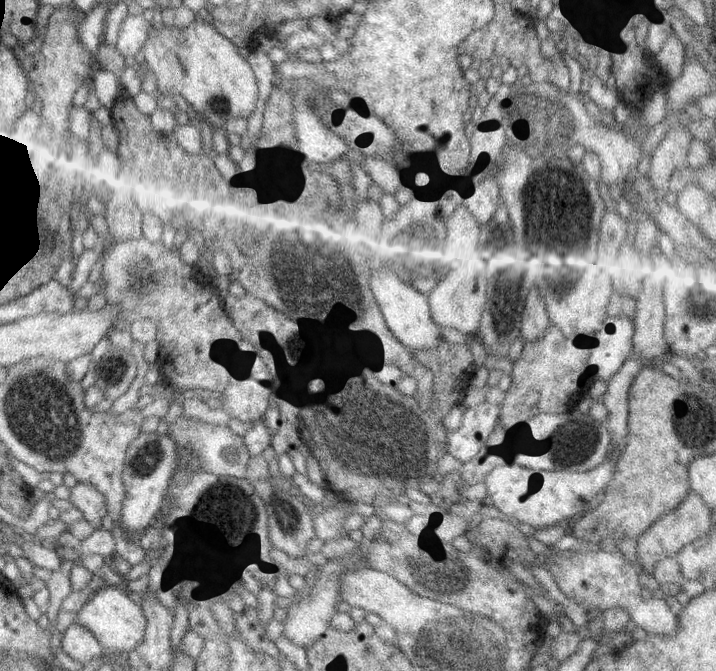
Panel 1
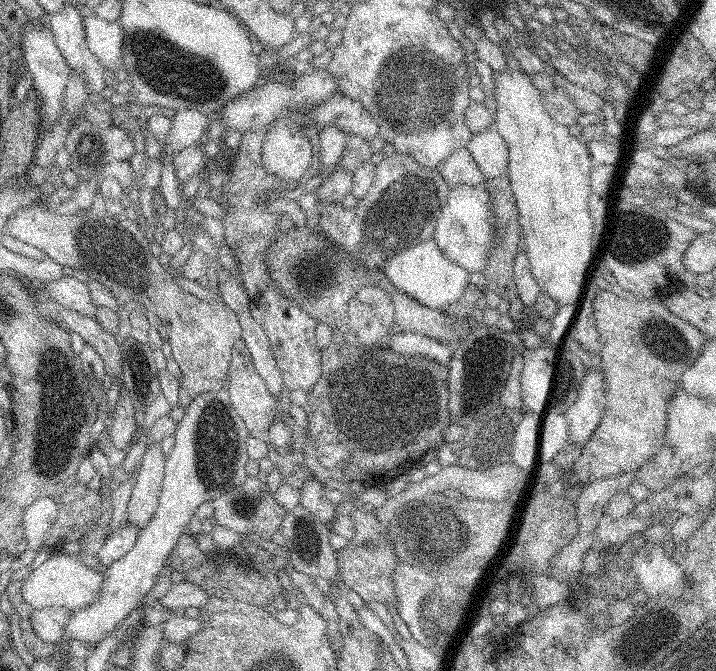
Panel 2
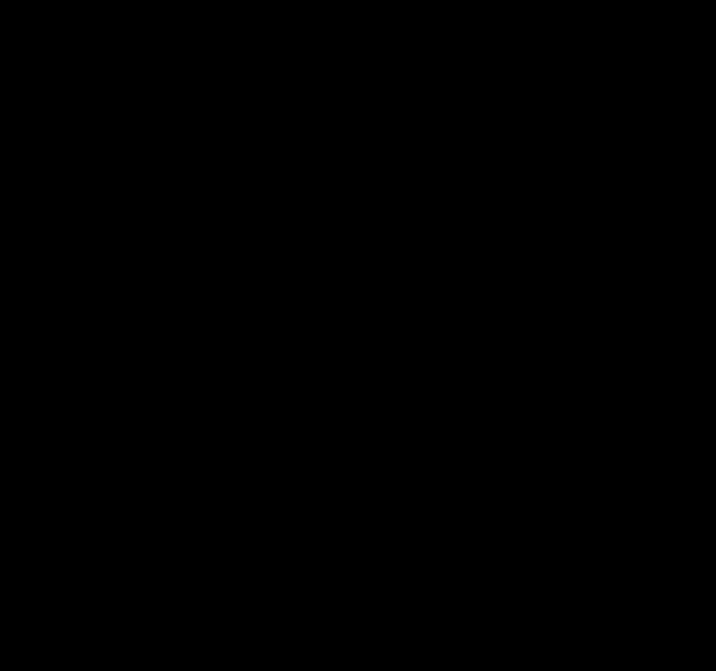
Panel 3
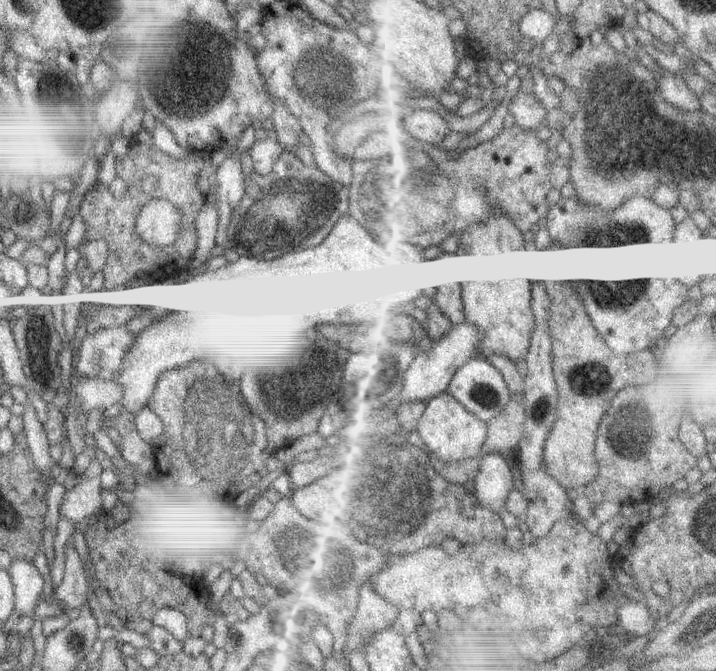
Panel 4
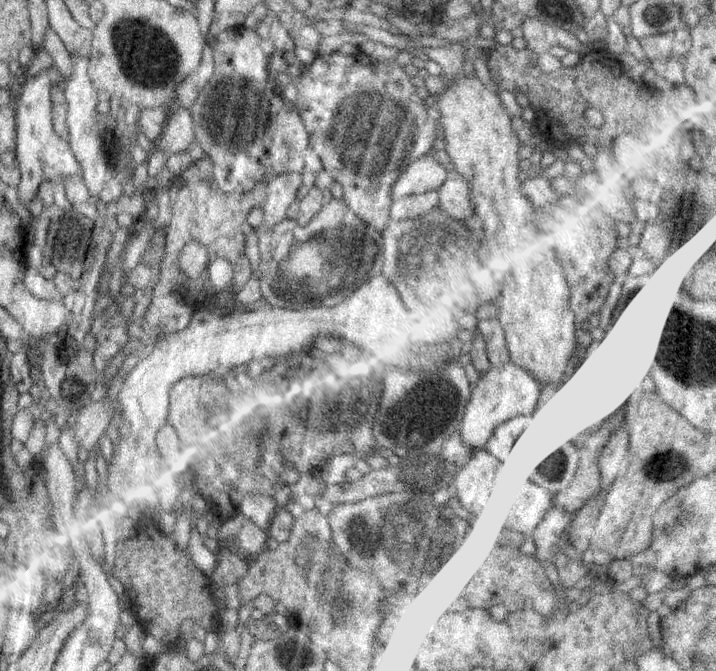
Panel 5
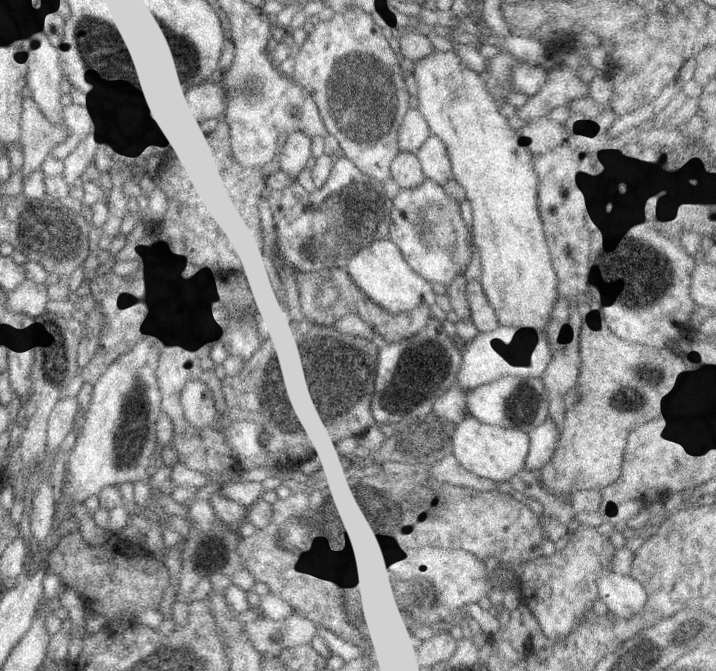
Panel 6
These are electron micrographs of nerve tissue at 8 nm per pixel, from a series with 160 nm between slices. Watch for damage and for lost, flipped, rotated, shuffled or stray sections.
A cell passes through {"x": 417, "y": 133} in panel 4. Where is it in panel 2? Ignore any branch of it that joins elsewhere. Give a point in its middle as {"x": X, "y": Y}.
{"x": 487, "y": 149}

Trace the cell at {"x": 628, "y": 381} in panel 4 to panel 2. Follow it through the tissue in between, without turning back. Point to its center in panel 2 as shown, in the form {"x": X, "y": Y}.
{"x": 643, "y": 341}

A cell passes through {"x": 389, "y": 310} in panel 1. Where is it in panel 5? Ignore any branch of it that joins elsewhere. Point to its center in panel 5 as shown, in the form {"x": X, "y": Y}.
{"x": 221, "y": 342}

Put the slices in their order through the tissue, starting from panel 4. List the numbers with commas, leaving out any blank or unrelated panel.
4, 5, 6, 2, 1

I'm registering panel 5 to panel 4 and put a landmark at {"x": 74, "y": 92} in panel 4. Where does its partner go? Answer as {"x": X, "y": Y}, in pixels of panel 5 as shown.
{"x": 129, "y": 134}

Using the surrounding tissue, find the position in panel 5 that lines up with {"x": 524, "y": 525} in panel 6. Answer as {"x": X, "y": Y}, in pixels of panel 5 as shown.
{"x": 536, "y": 584}

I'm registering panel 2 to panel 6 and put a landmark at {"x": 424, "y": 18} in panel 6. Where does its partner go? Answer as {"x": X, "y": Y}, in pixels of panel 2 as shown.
{"x": 492, "y": 19}

